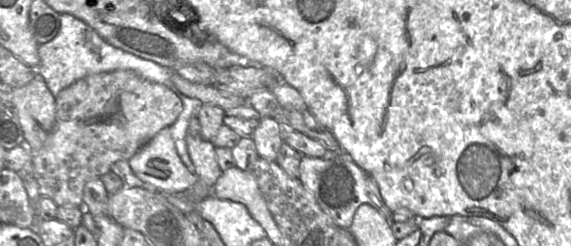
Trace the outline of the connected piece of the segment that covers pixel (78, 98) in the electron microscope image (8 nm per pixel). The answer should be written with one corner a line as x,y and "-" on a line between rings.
117,70
107,73
92,74
72,83
55,96
55,108
56,120
52,132
45,140
43,146
39,150
32,152
33,175
39,185
41,197
51,198
58,206
73,205
82,207
83,191
86,183
94,178
100,178
103,174
107,173
111,170
111,166
115,162
119,160
128,161
163,128
170,127
182,111
182,102
181,99
165,85
145,80
129,70

